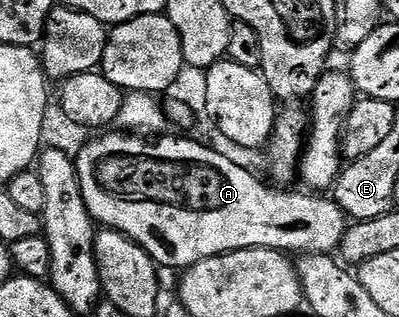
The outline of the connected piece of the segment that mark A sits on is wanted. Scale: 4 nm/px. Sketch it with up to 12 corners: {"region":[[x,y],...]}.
{"region":[[95,135],[84,206],[163,268],[330,254],[348,217],[201,139]]}

